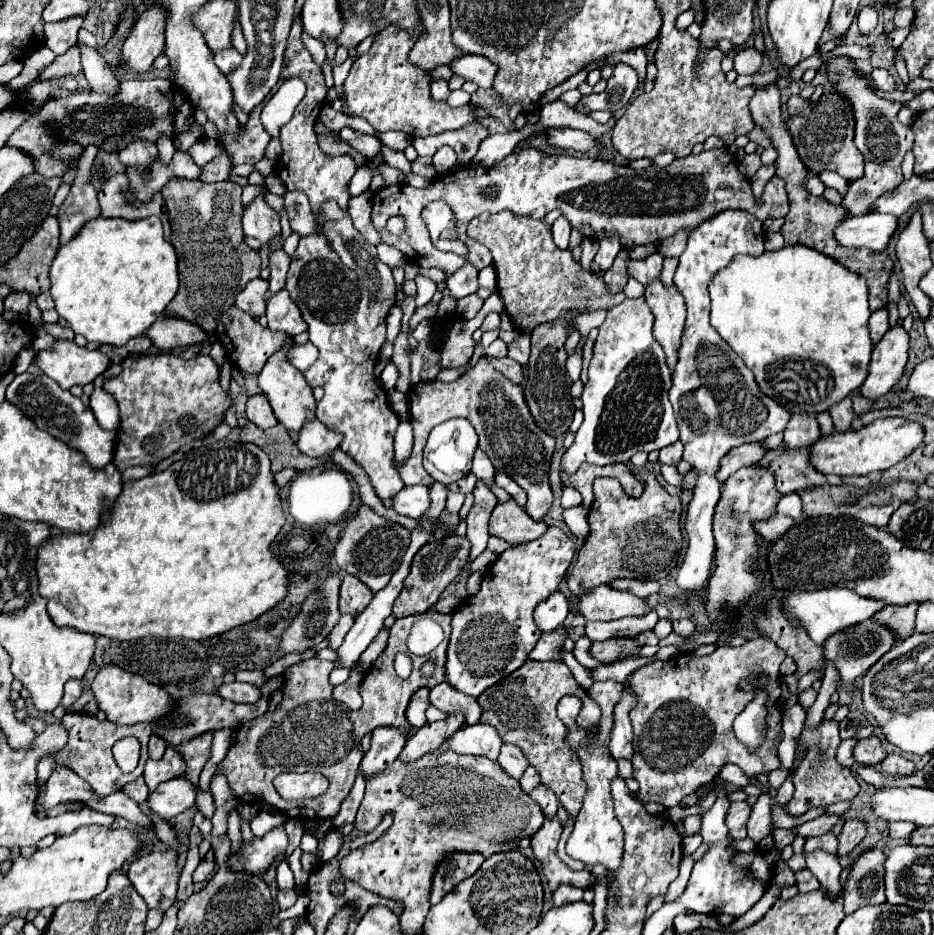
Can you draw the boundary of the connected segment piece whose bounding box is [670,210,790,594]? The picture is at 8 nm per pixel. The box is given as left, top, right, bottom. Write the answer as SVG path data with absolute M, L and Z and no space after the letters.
M724 210L690 232L686 250L682 252L680 264L674 274L674 284L686 300L688 318L678 352L678 364L672 374L670 402L674 406L676 422L680 428L680 442L684 444L684 460L696 472L694 494L684 518L688 548L678 568L676 584L684 592L692 594L698 594L704 588L714 558L714 538L710 524L714 504L720 496L720 482L716 478L716 472L722 456L728 454L734 446L760 442L770 434L782 432L790 420L790 414L780 404L774 404L774 400L762 394L752 370L730 348L730 344L720 338L720 334L710 326L708 320L708 284L714 274L726 268L738 254L758 256L762 252L762 222L742 210Z

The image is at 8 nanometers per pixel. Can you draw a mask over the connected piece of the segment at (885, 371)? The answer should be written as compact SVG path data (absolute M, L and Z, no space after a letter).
M896 324L874 346L868 378L860 386L860 392L866 398L876 400L890 392L890 388L898 382L908 362L908 342L908 332L900 324Z

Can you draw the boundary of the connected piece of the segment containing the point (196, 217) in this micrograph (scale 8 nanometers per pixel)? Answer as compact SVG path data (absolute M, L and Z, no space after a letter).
M170 180L162 192L172 226L172 246L178 254L180 288L164 316L184 318L214 336L220 318L246 284L260 274L260 254L244 242L242 234L242 186L230 180L206 184L200 180Z

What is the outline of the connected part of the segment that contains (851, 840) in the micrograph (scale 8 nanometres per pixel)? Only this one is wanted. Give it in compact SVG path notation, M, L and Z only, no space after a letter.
M854 818L854 820L848 820L842 828L842 834L838 836L838 856L844 856L848 852L854 850L856 844L860 844L860 840L866 836L866 822L860 820L860 818Z

